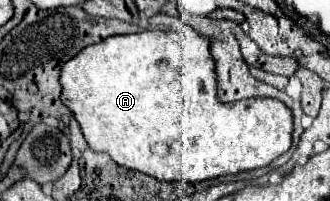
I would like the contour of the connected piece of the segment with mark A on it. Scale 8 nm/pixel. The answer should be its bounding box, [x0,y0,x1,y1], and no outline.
[61,28,293,182]

